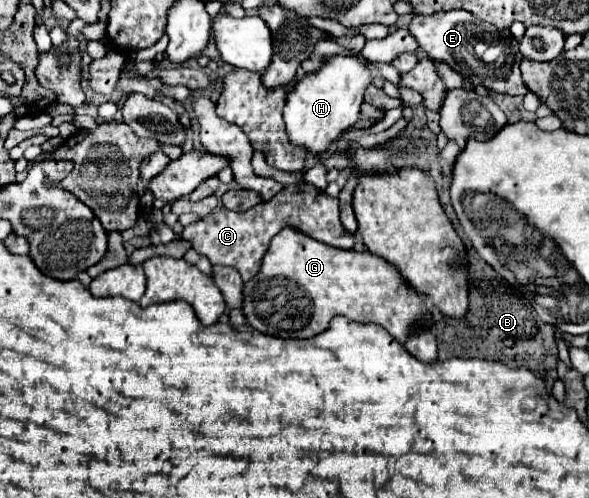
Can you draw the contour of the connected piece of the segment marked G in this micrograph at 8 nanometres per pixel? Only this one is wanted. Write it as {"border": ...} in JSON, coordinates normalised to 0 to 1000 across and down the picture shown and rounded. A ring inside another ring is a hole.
{"border":[[[492,456],[479,460],[458,484],[458,500],[452,504],[452,516],[445,516],[438,552],[414,568],[411,629],[421,653],[428,653],[435,665],[479,681],[533,677],[557,657],[567,633],[584,633],[594,645],[608,645],[608,649],[642,649],[676,685],[686,685],[693,677],[696,657],[703,653],[713,649],[733,653],[733,641],[716,608],[716,596],[693,580],[679,548],[669,536],[662,536],[662,528],[655,528],[645,516],[635,516],[625,504],[604,508],[604,504],[584,504],[560,492],[547,492],[547,484],[533,484],[530,476],[520,476],[516,468],[506,468],[506,460],[492,460]]]}

